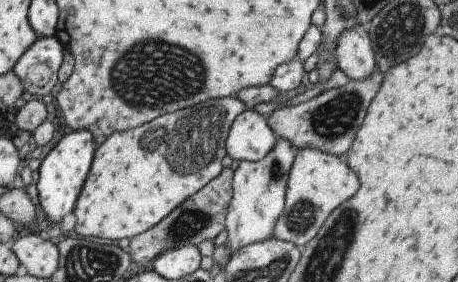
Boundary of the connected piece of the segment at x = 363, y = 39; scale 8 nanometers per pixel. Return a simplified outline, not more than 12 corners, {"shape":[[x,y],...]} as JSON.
{"shape":[[356,22],[335,40],[335,66],[352,80],[376,69]]}

